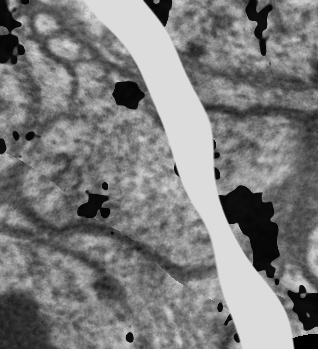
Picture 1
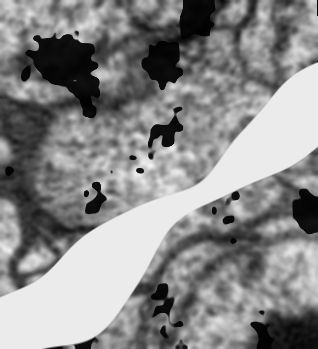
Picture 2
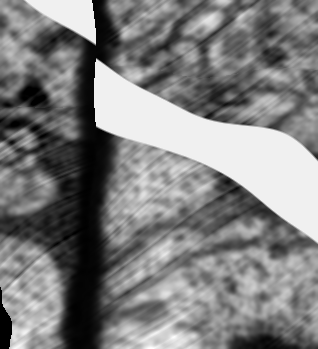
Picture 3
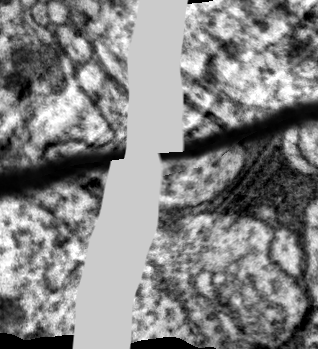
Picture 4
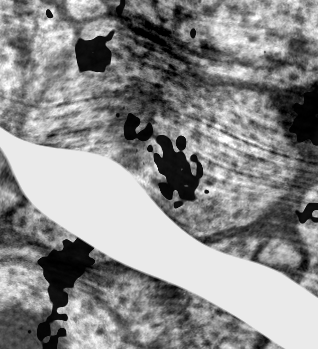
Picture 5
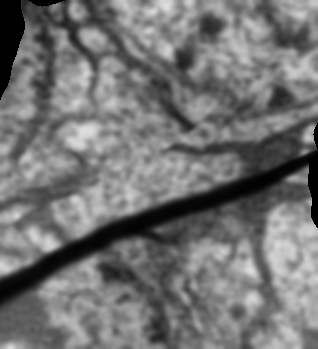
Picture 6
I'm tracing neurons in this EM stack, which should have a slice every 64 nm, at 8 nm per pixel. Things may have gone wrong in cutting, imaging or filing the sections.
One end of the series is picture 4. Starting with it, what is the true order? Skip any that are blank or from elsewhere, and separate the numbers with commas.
4, 3, 6, 1, 2, 5

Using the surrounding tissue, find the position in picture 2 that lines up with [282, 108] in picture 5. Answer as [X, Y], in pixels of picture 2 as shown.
[41, 122]

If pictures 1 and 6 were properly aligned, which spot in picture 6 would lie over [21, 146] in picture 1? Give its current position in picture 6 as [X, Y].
[29, 141]

